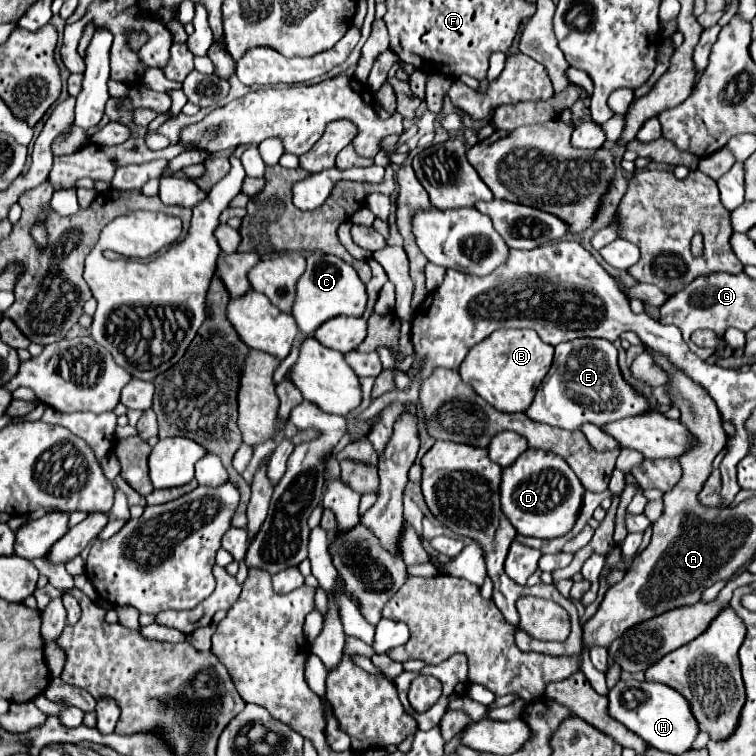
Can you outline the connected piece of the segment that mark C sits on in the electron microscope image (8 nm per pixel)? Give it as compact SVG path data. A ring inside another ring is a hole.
M312 252L306 256L306 270L302 278L298 278L296 286L296 298L294 306L290 310L292 318L296 320L296 326L302 334L314 332L322 322L346 314L346 316L362 316L366 308L366 288L364 282L358 278L356 270L346 264L344 260L324 254L324 252Z

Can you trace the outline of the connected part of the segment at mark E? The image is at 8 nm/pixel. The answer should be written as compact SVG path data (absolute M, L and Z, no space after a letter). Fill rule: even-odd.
M578 338L558 344L552 368L538 386L534 402L524 414L540 424L580 430L580 426L586 422L604 426L618 418L648 412L648 400L622 378L616 354L618 352L612 342L602 338Z

